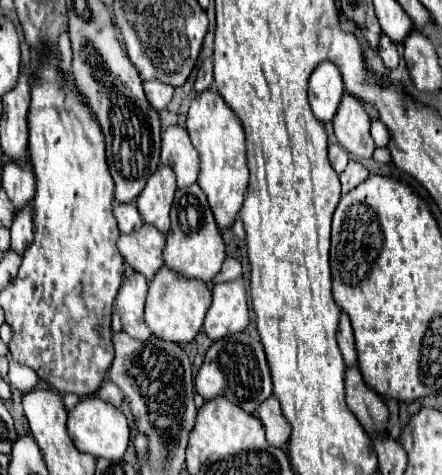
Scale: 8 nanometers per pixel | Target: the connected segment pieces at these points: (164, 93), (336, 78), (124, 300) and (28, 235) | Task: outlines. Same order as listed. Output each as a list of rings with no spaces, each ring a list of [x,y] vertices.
[[[152,79],[152,81],[144,83],[144,93],[148,97],[148,103],[160,113],[170,103],[170,99],[174,95],[174,89],[170,85],[166,85],[166,83],[160,83],[160,81]]]
[[[322,61],[310,75],[310,85],[308,85],[310,107],[318,121],[326,123],[334,119],[342,93],[344,85],[340,69],[330,61]]]
[[[132,273],[124,279],[118,297],[116,297],[116,313],[122,317],[122,329],[134,339],[148,339],[150,329],[144,323],[144,297],[148,291],[148,281],[140,273]]]
[[[32,207],[22,209],[12,227],[10,227],[10,251],[14,251],[16,255],[24,255],[24,251],[28,249],[28,243],[32,243]]]

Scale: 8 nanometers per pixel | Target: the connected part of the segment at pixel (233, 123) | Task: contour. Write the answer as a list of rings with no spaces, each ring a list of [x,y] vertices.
[[[208,89],[194,97],[186,119],[186,129],[192,139],[192,145],[200,153],[198,185],[208,195],[208,203],[216,217],[218,227],[220,229],[230,227],[242,207],[250,175],[244,127],[240,127],[240,119],[236,119],[236,115],[232,115],[232,109],[220,99],[220,93]]]

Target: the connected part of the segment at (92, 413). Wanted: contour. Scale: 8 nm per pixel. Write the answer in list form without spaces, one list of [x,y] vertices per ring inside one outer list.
[[[82,397],[82,401],[68,413],[68,433],[80,451],[104,459],[122,459],[130,445],[130,425],[124,413],[96,397]]]

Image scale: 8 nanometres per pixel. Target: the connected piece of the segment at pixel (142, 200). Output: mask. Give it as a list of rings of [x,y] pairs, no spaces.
[[[160,167],[146,183],[144,191],[136,199],[138,211],[144,223],[152,223],[162,233],[170,227],[170,207],[176,193],[176,175],[170,167]]]

